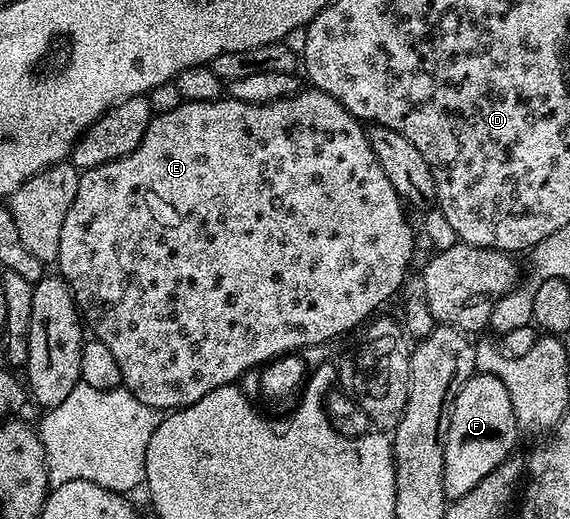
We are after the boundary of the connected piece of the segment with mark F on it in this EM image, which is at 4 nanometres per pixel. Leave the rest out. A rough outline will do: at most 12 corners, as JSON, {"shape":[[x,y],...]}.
{"shape":[[462,385],[450,417],[444,494],[460,499],[513,454],[510,393]]}

